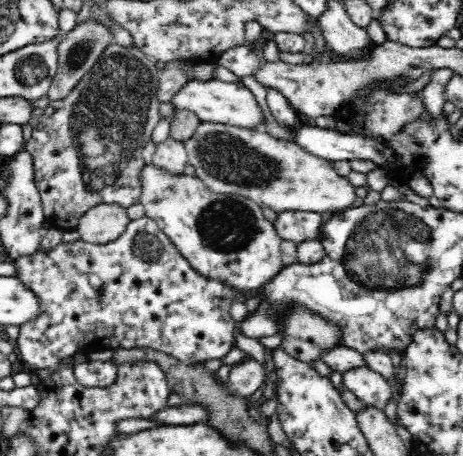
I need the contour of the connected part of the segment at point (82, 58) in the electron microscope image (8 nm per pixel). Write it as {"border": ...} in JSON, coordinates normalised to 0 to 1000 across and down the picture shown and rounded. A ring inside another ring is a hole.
{"border":[[[205,35],[171,46],[160,64],[132,77],[121,103],[125,149],[104,195],[104,217],[114,221],[136,217],[151,195],[162,191],[162,184],[218,129],[222,112],[246,92],[246,64]]]}

